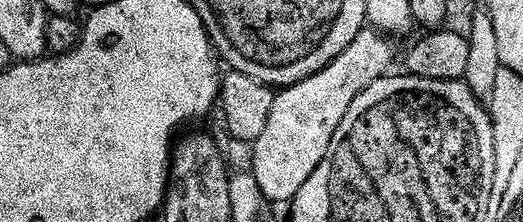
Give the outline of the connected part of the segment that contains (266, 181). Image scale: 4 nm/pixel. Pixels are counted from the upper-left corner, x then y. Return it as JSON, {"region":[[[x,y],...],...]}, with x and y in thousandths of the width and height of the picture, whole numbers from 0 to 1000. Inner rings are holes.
{"region":[[[702,117],[692,131],[681,189],[650,243],[620,315],[597,333],[587,360],[541,392],[526,428],[520,514],[512,514],[512,568],[505,604],[482,653],[486,743],[482,770],[511,905],[553,923],[562,878],[597,802],[604,748],[620,730],[635,622],[658,550],[658,514],[681,459],[685,428],[711,369],[730,356],[748,320],[753,216],[730,144]]]}

